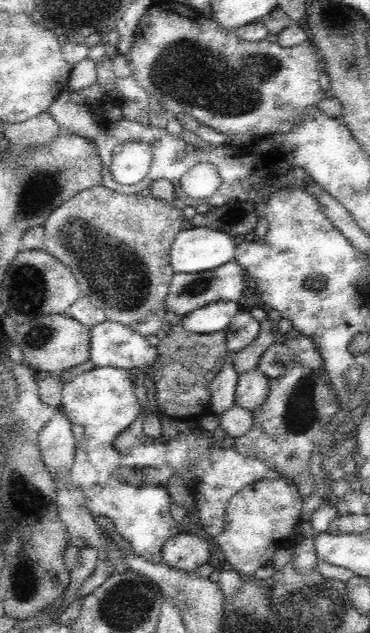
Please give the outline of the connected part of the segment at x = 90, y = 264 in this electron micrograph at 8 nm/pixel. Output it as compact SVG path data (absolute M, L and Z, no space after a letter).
M102 184L97 185L78 192L51 211L43 224L44 250L71 268L79 282L80 297L99 298L97 302L104 310L107 320L130 326L145 337L149 334L161 335L167 326L164 317L167 312L165 298L175 273L170 263L170 248L183 229L183 214L187 212L189 211L177 209L172 203L159 200L153 195L126 195L109 190Z

